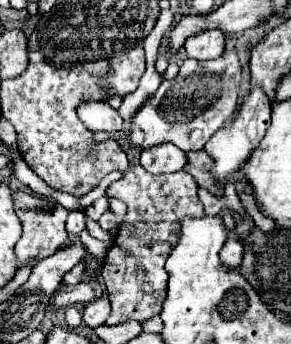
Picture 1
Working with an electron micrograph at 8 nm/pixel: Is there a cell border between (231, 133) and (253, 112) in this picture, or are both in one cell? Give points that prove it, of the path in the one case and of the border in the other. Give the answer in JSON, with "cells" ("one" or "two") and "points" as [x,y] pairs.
{"cells":"one","points":[[243,124]]}

